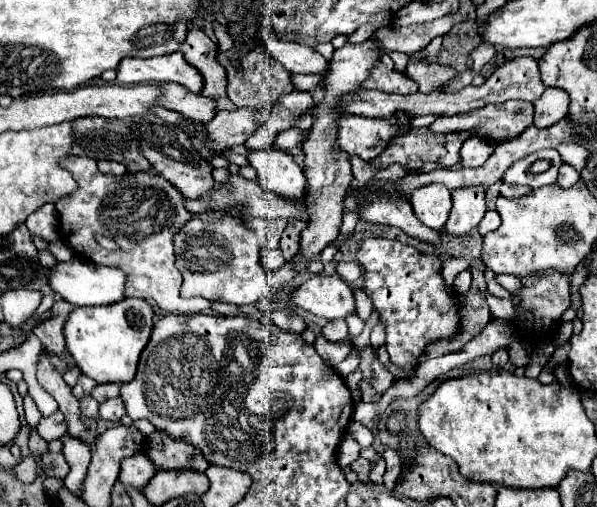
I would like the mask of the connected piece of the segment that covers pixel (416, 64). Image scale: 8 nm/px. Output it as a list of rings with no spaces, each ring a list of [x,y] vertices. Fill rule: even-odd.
[[[417,54],[409,56],[409,66],[405,74],[419,84],[421,92],[433,92],[439,90],[439,86],[449,84],[459,72],[453,70],[451,66],[441,66],[441,64],[427,64],[425,60],[417,60]]]

